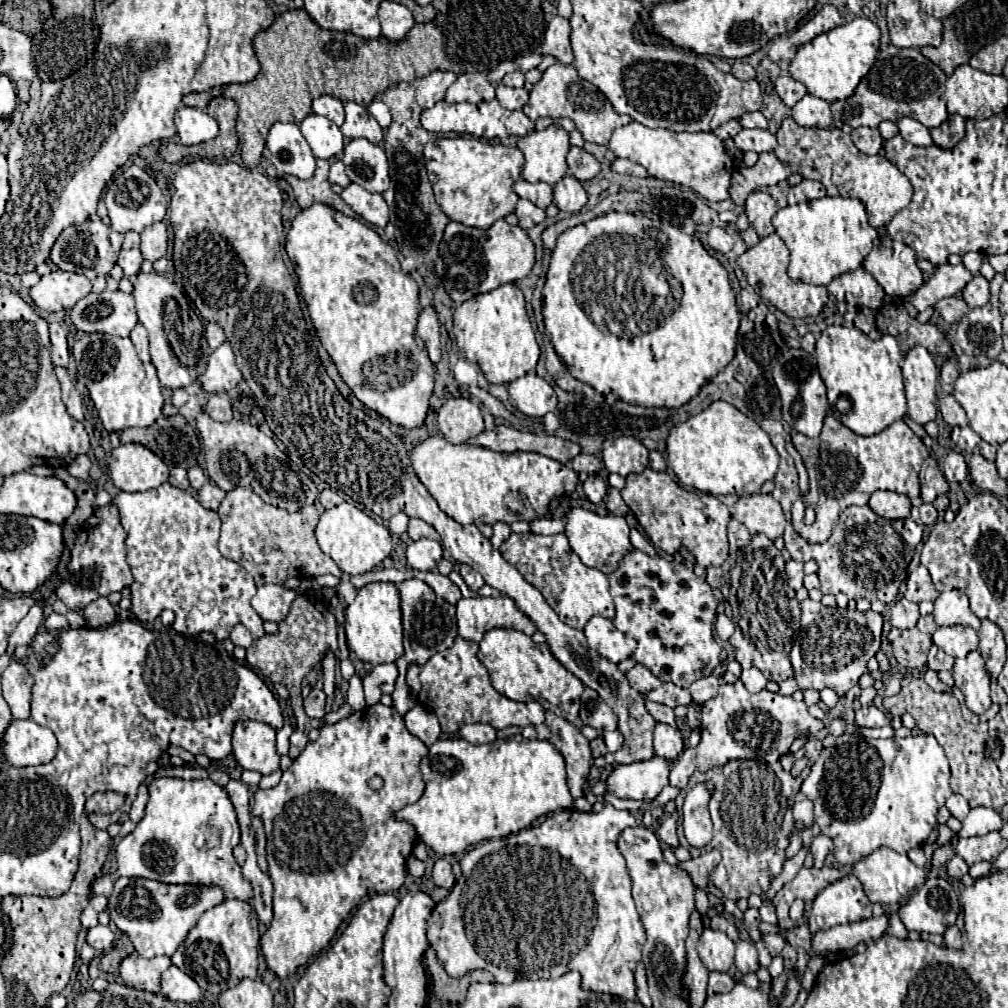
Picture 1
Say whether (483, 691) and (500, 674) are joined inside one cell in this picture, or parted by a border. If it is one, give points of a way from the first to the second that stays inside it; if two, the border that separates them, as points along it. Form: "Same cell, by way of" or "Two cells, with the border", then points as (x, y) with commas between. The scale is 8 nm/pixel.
Two cells, with the border (479, 644), (478, 659), (488, 670), (492, 685), (498, 693), (505, 695), (508, 699), (519, 702), (529, 703), (530, 701), (538, 701), (547, 711)

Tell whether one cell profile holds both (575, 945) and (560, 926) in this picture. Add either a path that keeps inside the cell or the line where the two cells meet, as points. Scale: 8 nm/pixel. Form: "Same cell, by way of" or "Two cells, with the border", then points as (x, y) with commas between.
Same cell, by way of (565, 935)

